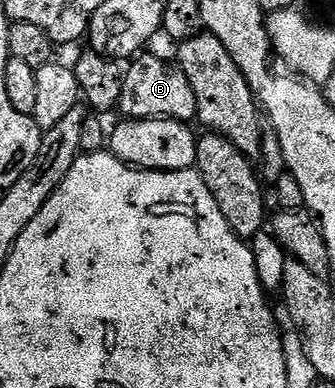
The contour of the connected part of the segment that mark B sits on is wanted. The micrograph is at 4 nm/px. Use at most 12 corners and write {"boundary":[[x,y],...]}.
{"boundary":[[140,55],[123,74],[119,116],[196,121],[179,64]]}

